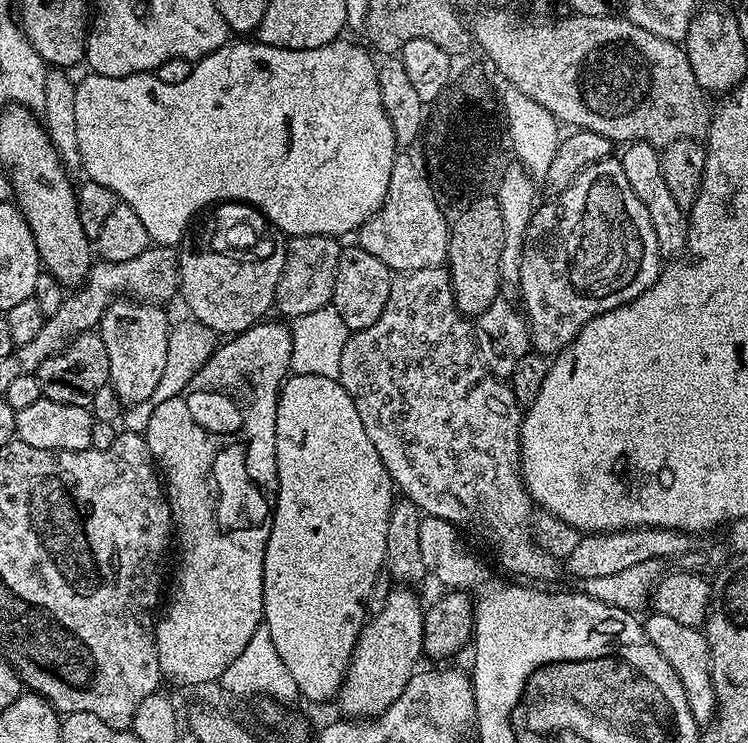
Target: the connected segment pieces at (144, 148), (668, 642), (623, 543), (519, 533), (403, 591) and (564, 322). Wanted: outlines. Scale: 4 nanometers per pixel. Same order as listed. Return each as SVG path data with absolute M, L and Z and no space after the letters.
M240 38L237 39L240 40L237 44L235 42L223 44L218 50L195 61L189 77L184 82L177 82L174 85L160 82L152 72L139 72L122 78L88 74L84 81L79 81L75 85L74 98L75 125L83 175L114 190L114 194L123 203L131 206L134 214L142 218L142 226L146 226L148 239L152 242L164 242L164 228L172 228L172 220L185 220L191 225L195 221L195 216L207 204L216 204L219 200L240 200L236 202L251 206L259 215L261 212L269 225L276 220L304 220L304 236L344 238L347 232L355 233L379 210L386 198L386 190L390 186L390 170L394 166L398 145L392 120L384 109L380 73L377 61L372 61L373 53L363 43L351 44L344 39L337 38L326 46L310 50L290 50Z
M666 614L649 616L649 620L643 621L644 632L650 642L658 646L658 654L670 662L674 674L678 674L682 690L686 690L686 702L690 702L690 714L694 714L694 722L697 726L711 724L716 714L716 695L712 689L712 673L708 666L708 639L701 629L682 626L682 622L666 618Z
M623 528L620 532L594 532L581 535L578 547L574 554L570 554L566 561L566 572L572 576L577 576L580 582L590 578L602 578L609 574L619 574L630 566L638 566L638 562L648 562L650 560L667 561L666 558L673 556L679 558L685 556L687 552L693 551L693 537L687 532L675 532L669 528Z
M447 267L427 268L414 270L397 275L390 286L390 298L386 298L386 310L378 317L374 326L366 326L366 330L351 333L346 342L346 350L342 350L342 366L338 377L340 384L350 394L354 406L358 410L358 418L362 418L362 426L366 426L366 434L370 442L374 442L374 450L382 458L386 470L392 476L393 485L402 491L403 499L414 502L424 516L437 516L453 524L461 533L469 532L477 536L484 544L489 544L496 551L496 560L508 572L513 572L513 577L523 578L528 582L544 582L552 580L562 572L561 561L545 552L536 545L533 529L528 529L532 520L534 501L528 494L524 485L524 478L520 470L520 422L522 419L522 406L514 398L511 387L505 381L492 375L488 367L482 362L476 345L474 324L469 317L460 311L454 298L452 280L448 277Z
M408 586L393 587L386 604L377 616L371 617L360 631L358 642L352 651L352 660L344 672L344 680L340 683L340 690L336 693L335 703L340 703L340 708L348 718L371 718L381 716L386 709L396 701L398 694L406 690L406 682L415 676L418 671L416 663L424 656L424 614L425 605L420 605L420 600L415 596L413 589Z
M607 158L586 166L558 196L560 213L552 204L541 203L532 215L522 250L520 267L520 300L522 311L532 333L532 348L541 354L562 351L594 318L623 304L629 304L660 276L662 257L658 250L658 234L650 223L646 206L634 194L626 170L619 159Z

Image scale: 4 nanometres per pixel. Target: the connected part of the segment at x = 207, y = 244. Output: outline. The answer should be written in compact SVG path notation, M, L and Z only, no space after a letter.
M204 228L193 248L180 248L178 259L180 262L179 299L184 299L184 304L189 308L191 319L204 324L217 334L235 334L252 328L265 319L264 316L272 308L272 303L277 303L280 292L280 277L284 275L285 241L264 240L260 244L260 260L248 248L236 248L233 252L223 252L220 248L212 248L216 236L210 229Z

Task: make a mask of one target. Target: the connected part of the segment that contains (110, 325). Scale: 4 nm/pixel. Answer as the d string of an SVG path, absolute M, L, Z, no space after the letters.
M117 298L104 309L98 331L106 346L108 384L117 392L117 396L124 406L131 406L150 398L150 394L154 394L158 382L162 379L162 369L166 366L166 350L168 349L168 333L170 331L170 319L168 320L164 310L163 307L153 306L143 300L131 298Z

